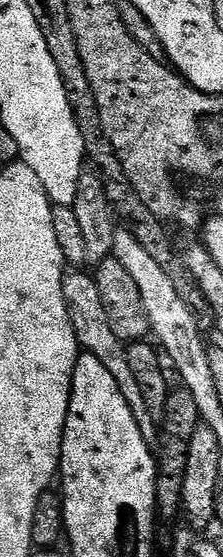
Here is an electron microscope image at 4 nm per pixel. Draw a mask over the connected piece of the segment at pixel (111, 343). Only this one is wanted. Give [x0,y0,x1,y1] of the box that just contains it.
[63,268,159,443]

